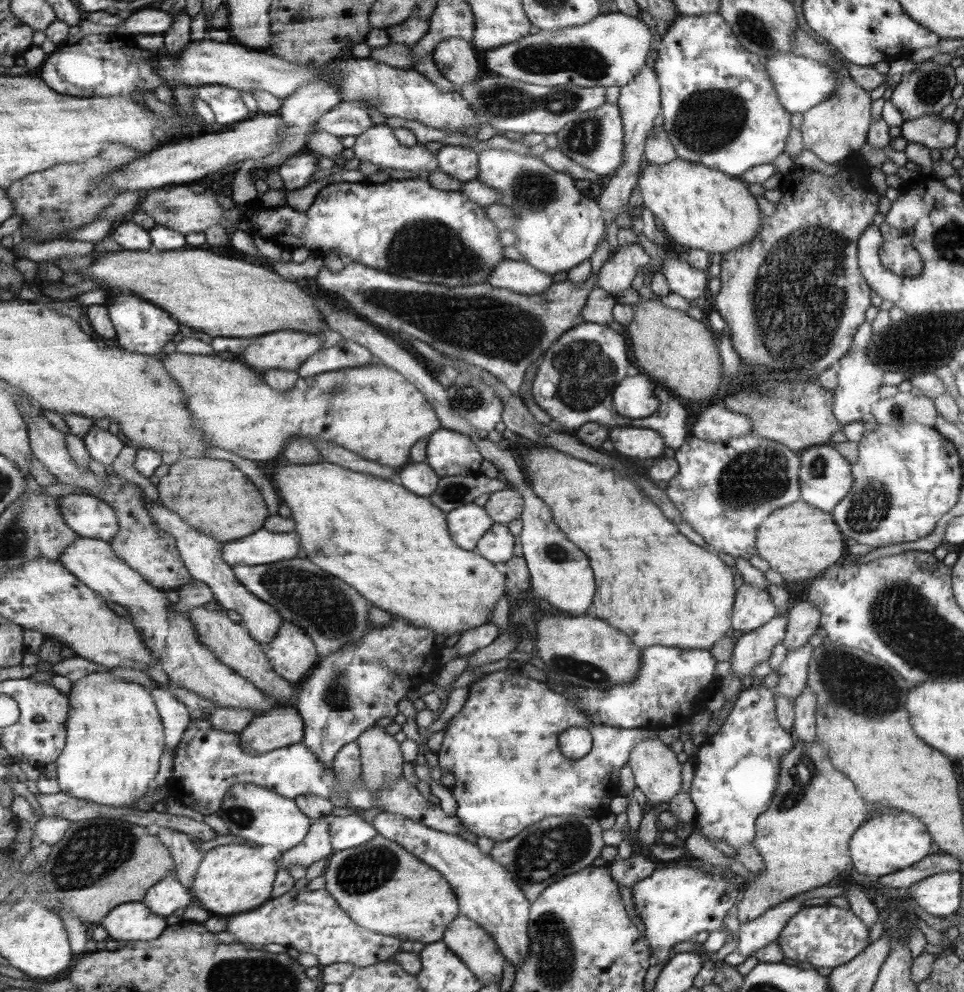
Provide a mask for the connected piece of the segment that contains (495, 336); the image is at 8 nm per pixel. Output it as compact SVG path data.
M640 244L619 246L613 252L612 258L606 260L595 275L590 275L583 283L573 283L571 280L553 282L540 294L525 295L524 293L512 292L505 288L496 288L490 283L470 284L456 288L434 283L425 283L389 273L385 270L370 268L360 262L344 261L344 268L339 272L332 272L325 264L321 267L314 281L320 288L342 296L348 306L354 308L354 312L360 317L369 320L378 327L390 328L406 332L418 340L429 344L444 356L454 356L466 359L472 366L486 369L497 376L514 396L519 396L519 390L524 382L526 368L546 353L557 340L570 331L571 328L585 322L583 314L589 300L589 294L593 285L597 284L608 294L616 296L620 290L626 290L632 286L632 280L636 272L643 266L652 263L650 256L646 254Z

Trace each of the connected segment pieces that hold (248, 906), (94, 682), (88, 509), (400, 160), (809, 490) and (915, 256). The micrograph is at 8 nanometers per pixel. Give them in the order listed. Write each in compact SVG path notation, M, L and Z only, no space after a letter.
M239 844L219 845L205 852L194 875L193 896L200 906L212 915L228 917L254 910L271 898L275 878L279 873L279 864L274 860L265 860L258 847Z
M104 667L72 682L66 745L55 760L61 792L107 808L133 808L154 780L165 751L158 706L144 685L121 681Z
M94 495L61 496L60 508L65 521L79 536L109 542L121 532L115 508Z
M373 125L371 128L368 128L368 131L364 131L363 135L356 137L352 150L354 150L355 158L362 163L370 162L382 168L394 168L398 176L402 176L404 173L418 171L422 175L427 175L428 173L432 173L432 171L438 171L440 169L437 156L434 156L423 144L418 143L416 146L408 148L407 145L402 145L395 138L395 132L392 128L384 125Z
M815 445L799 452L799 455L802 457L799 480L801 488L804 486L802 488L804 502L824 512L832 512L844 498L847 498L854 487L852 462L833 445Z
M887 221L880 226L884 234L884 245L879 258L884 268L898 276L918 276L923 269L922 256L912 246L913 236L899 228L894 228Z

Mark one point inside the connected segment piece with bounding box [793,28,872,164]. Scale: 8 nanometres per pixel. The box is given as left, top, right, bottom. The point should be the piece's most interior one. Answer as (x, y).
(838, 127)

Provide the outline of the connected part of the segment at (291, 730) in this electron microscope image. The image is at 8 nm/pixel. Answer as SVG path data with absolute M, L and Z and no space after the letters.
M280 703L264 716L254 717L238 734L240 745L250 753L264 754L298 744L304 738L304 721L293 703Z

